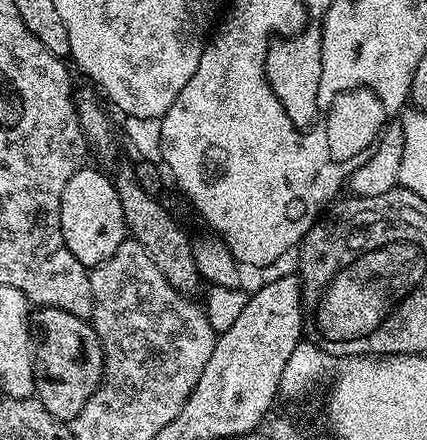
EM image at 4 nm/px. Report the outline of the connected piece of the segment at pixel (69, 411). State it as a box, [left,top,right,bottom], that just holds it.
[34,305,104,423]

